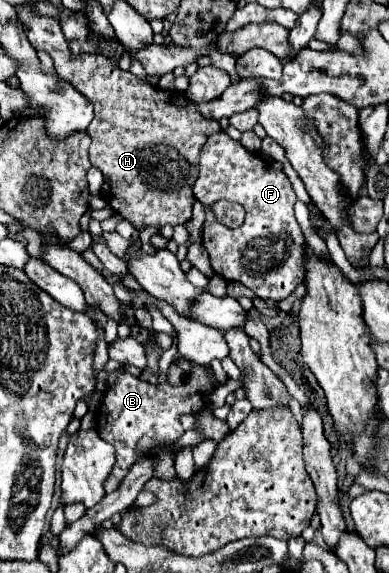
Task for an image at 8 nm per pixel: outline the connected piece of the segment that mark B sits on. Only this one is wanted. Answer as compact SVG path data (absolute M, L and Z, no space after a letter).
M191 363L191 371L185 373L183 381L179 385L151 385L143 379L123 371L121 367L117 379L103 395L101 407L97 409L97 433L115 447L115 465L111 475L105 481L105 493L111 493L119 487L121 479L127 475L129 467L143 457L149 449L163 443L175 443L183 435L181 427L181 415L197 415L209 405L209 397L221 383L217 381L215 373L207 365L195 365Z

